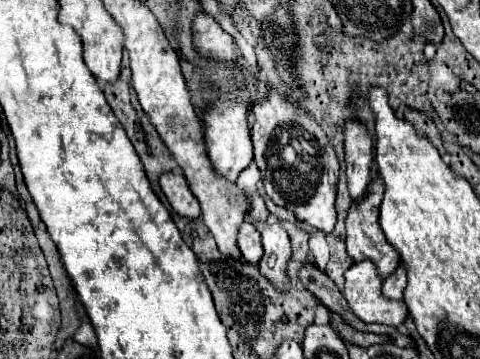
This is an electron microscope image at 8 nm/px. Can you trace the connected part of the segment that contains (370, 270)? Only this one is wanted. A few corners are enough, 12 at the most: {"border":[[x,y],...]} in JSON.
{"border":[[364,259],[346,271],[344,297],[364,323],[398,327],[404,301],[382,295]]}

